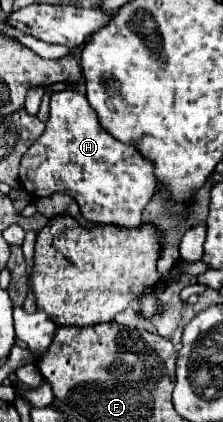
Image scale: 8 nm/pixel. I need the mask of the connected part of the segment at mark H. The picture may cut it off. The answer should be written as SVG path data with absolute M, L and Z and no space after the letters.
M77 90L51 94L49 120L45 124L45 132L31 144L21 160L21 186L33 198L53 194L71 196L89 222L139 226L143 208L159 188L155 164L143 158L135 146L123 144L107 134L99 118L95 118L95 110L91 110L85 94Z

